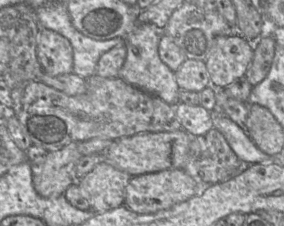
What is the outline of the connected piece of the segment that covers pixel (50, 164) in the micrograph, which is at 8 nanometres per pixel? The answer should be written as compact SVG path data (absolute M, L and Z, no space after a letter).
M71 142L31 161L35 191L44 198L56 198L62 195L75 182L74 168L81 157L78 142Z

